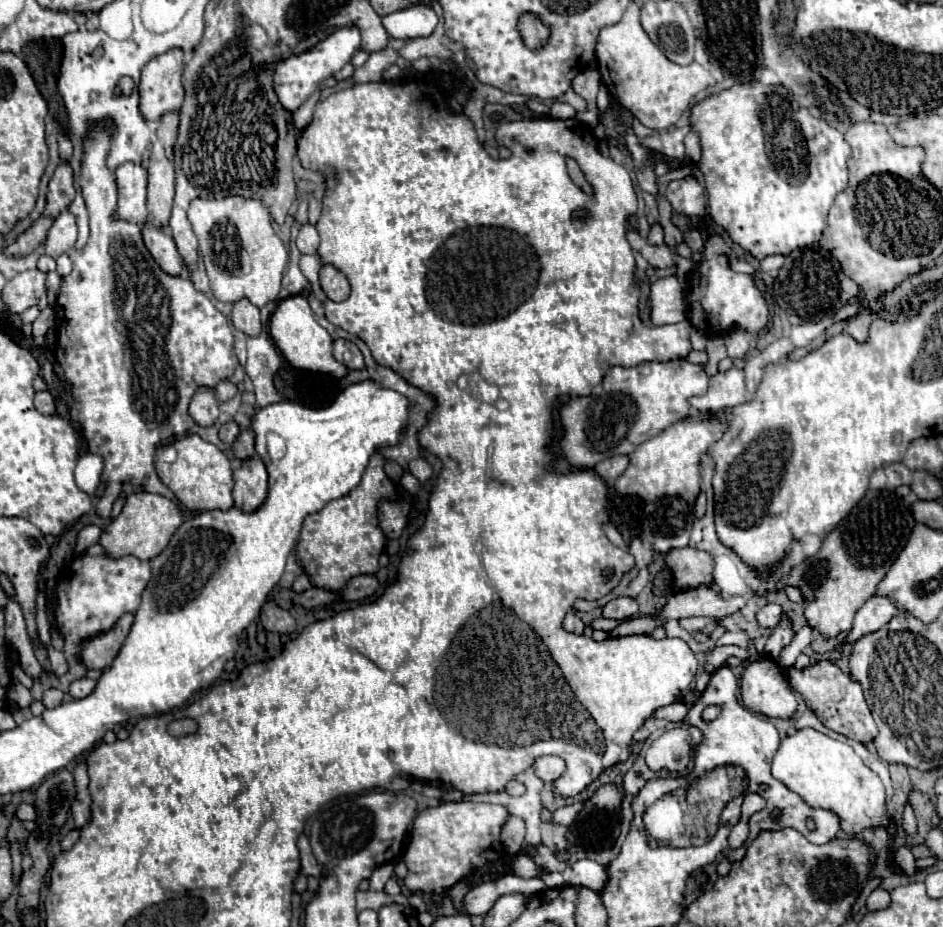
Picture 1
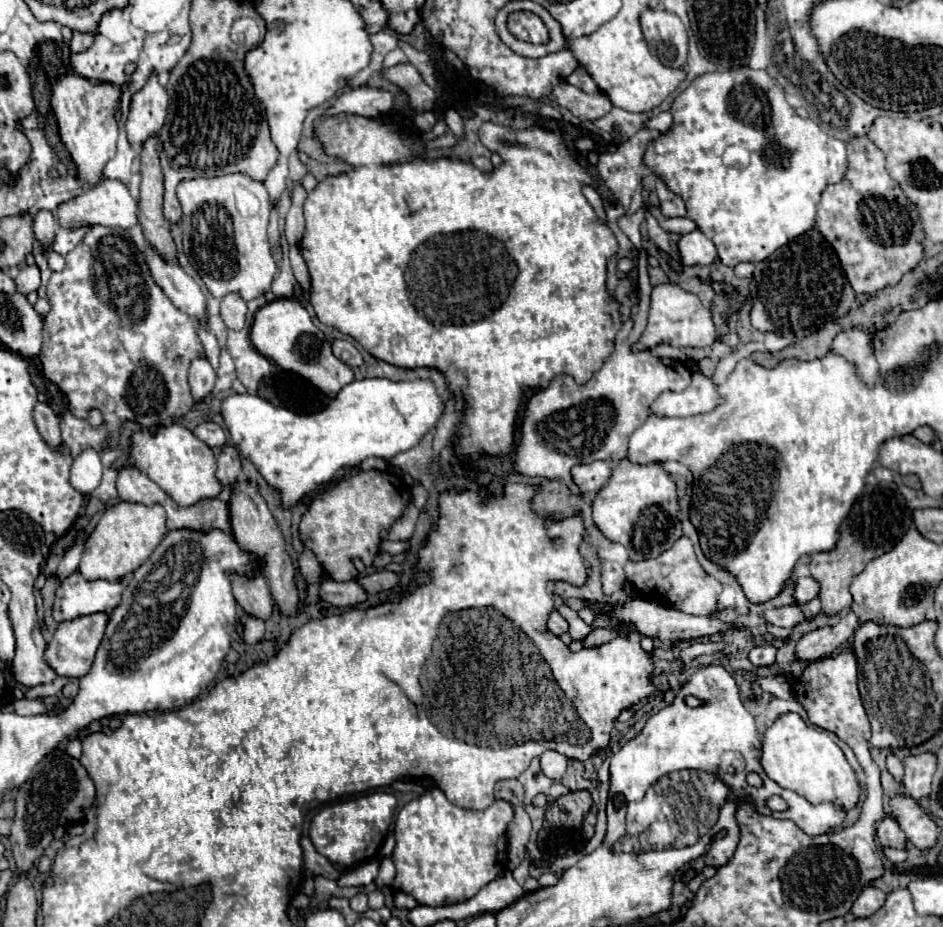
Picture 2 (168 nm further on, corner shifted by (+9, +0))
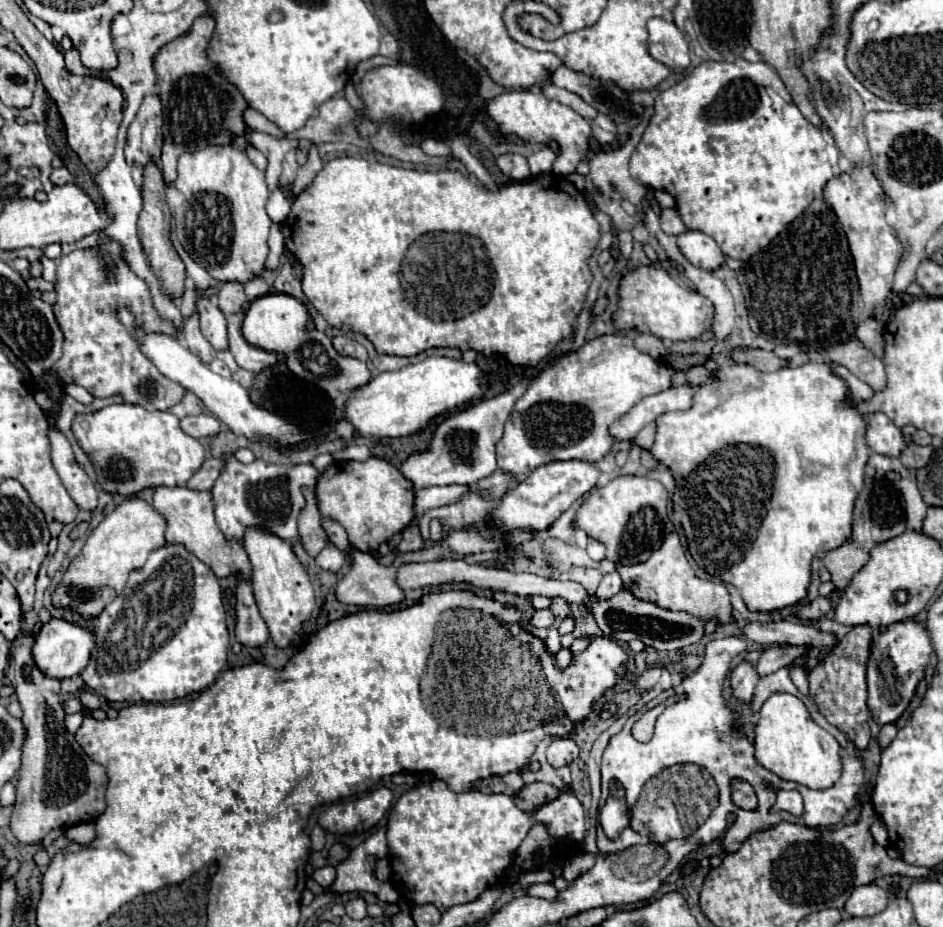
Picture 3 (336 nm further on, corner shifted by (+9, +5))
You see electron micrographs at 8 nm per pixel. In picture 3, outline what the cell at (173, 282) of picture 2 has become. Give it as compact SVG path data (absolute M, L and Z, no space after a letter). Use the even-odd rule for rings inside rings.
M197 295L195 299L195 311L199 313L201 331L207 337L207 341L215 349L227 349L227 327L225 327L225 315L219 311L217 305L211 303L205 295Z

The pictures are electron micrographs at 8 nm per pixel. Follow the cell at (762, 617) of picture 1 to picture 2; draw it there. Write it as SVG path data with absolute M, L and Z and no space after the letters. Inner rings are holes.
M799 604L795 606L785 606L785 608L773 608L765 612L765 622L771 622L775 626L785 626L785 628L793 628L795 624L803 622L803 608Z

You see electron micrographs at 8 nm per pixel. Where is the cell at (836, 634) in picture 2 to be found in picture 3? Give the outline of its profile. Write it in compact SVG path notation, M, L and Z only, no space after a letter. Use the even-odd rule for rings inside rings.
M779 645L779 647L771 647L767 651L761 653L761 657L757 659L757 673L759 675L769 675L781 667L789 667L791 663L803 659L809 653L811 645Z

